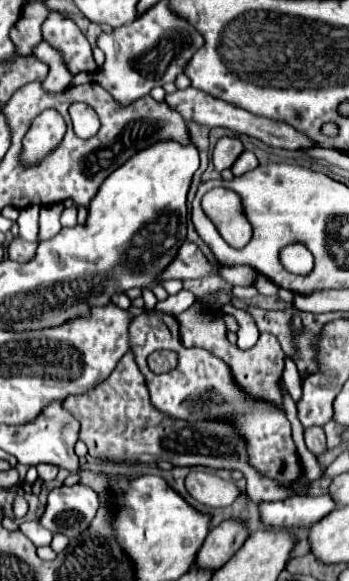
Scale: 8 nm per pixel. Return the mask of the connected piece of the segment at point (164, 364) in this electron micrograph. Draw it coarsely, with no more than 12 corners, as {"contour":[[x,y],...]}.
{"contour":[[154,352],[148,358],[152,372],[170,372],[178,362],[176,352]]}

